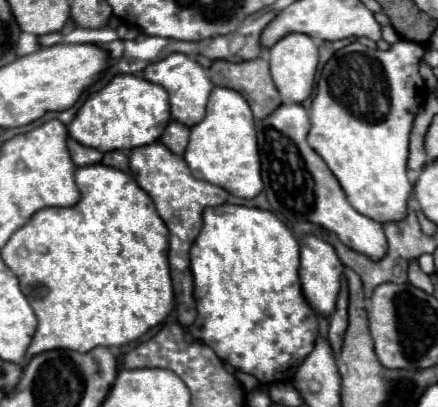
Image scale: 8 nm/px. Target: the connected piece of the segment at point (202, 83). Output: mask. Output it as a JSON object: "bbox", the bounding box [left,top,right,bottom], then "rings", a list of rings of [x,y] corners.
{"bbox":[142,54,214,128],"rings":[[[170,54],[168,58],[160,60],[160,62],[152,62],[146,66],[146,70],[142,72],[142,76],[148,82],[160,84],[162,88],[166,88],[166,92],[170,94],[170,110],[172,110],[172,120],[192,128],[194,124],[198,124],[204,114],[206,114],[206,102],[208,96],[214,88],[214,84],[210,82],[206,70],[190,56],[186,54]]]}

